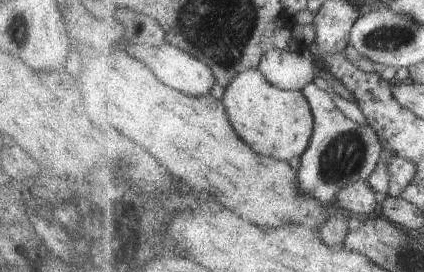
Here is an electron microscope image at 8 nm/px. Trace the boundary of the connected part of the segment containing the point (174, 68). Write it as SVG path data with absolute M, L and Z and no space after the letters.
M168 41L161 46L149 47L146 45L128 45L132 56L142 60L157 78L172 89L195 96L210 95L214 84L218 84L212 70L203 64L198 58L191 56L188 52L170 45Z

